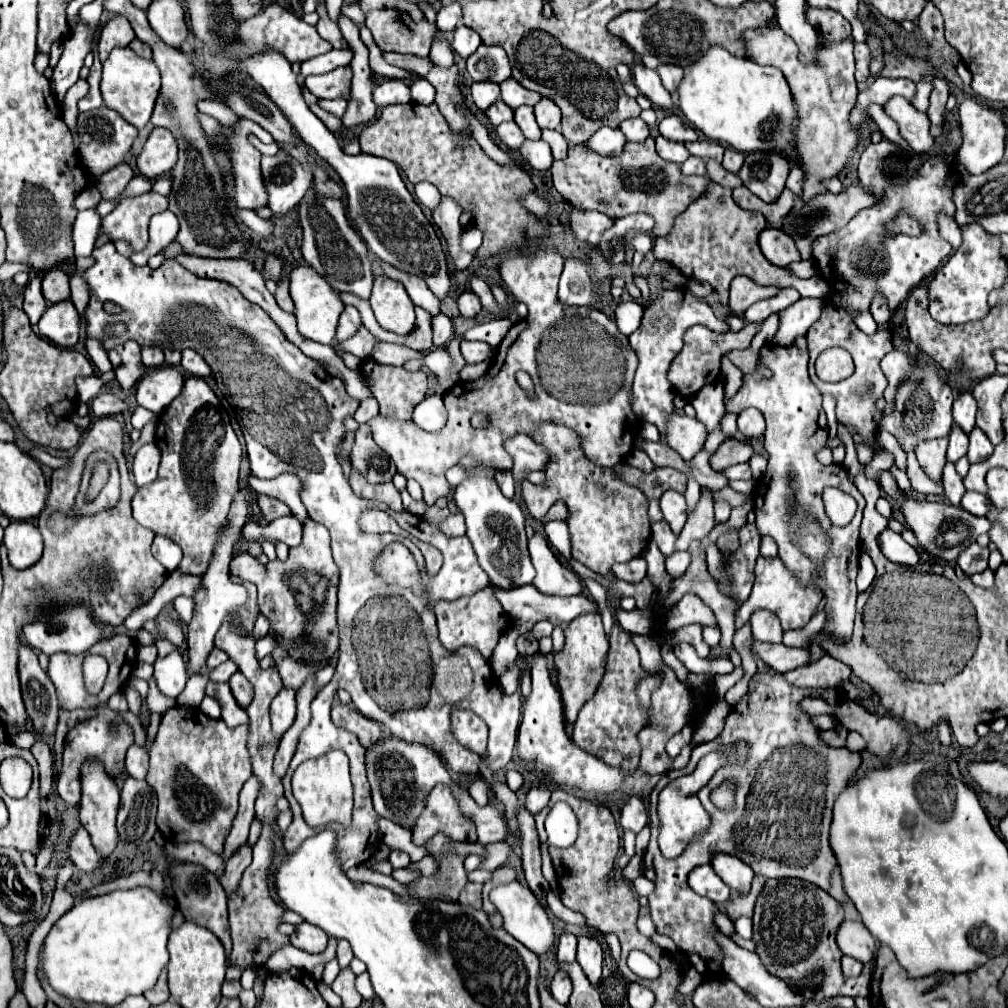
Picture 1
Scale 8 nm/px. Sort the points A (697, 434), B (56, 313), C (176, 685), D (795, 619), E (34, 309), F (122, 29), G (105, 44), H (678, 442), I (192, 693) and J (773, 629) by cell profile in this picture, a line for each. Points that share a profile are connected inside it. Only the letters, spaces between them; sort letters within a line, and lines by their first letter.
A H
B
C
D
E
F G
I
J

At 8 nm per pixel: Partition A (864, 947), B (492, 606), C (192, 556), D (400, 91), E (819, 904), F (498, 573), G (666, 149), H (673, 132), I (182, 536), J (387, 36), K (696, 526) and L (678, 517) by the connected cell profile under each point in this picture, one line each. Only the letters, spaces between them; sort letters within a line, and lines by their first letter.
A
B
C I
D
E
F
G
H
J
K
L

